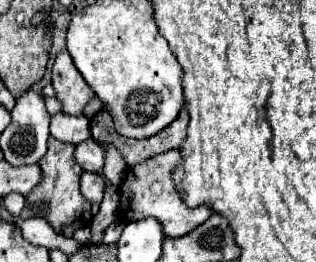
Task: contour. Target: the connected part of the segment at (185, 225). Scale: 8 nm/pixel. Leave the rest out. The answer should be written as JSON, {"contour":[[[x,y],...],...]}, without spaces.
{"contour":[[[170,150],[164,154],[158,154],[154,158],[148,158],[134,168],[128,168],[124,182],[120,184],[120,216],[126,220],[134,218],[144,218],[144,216],[154,216],[162,222],[164,234],[166,236],[184,236],[198,228],[202,222],[206,222],[214,210],[210,210],[206,204],[198,208],[188,208],[184,200],[178,196],[178,190],[174,188],[172,180],[172,170],[182,162],[182,154],[178,150]]]}

